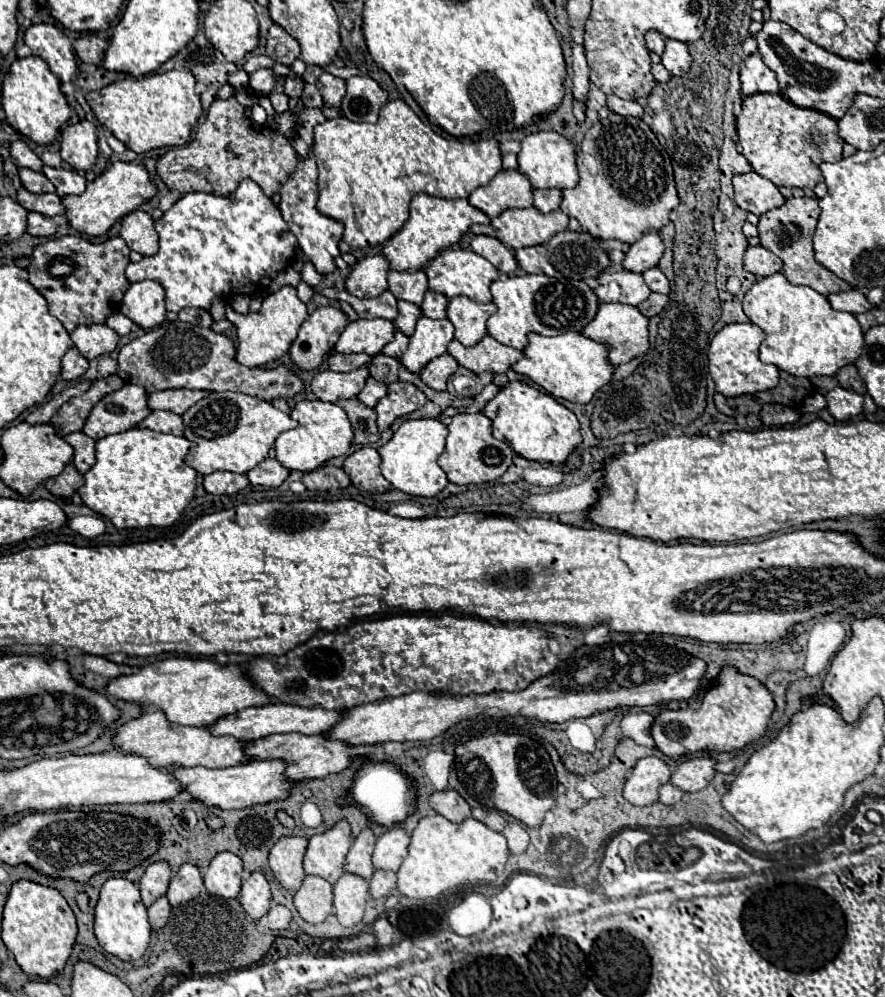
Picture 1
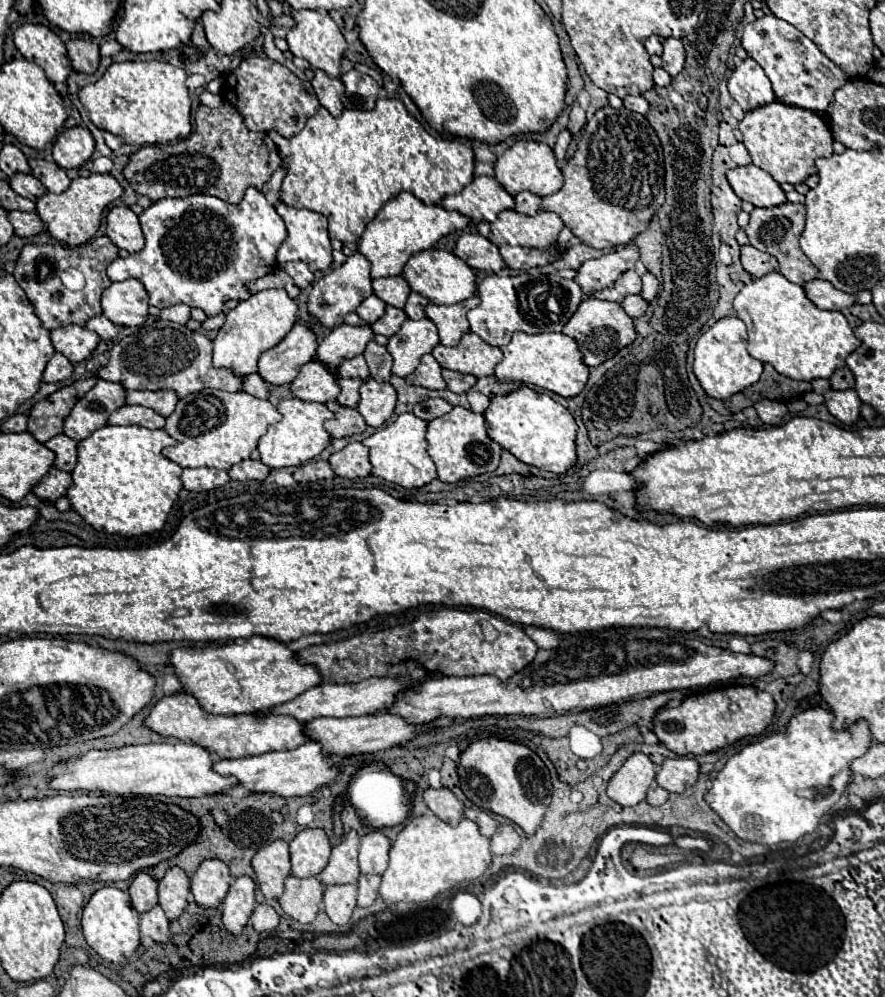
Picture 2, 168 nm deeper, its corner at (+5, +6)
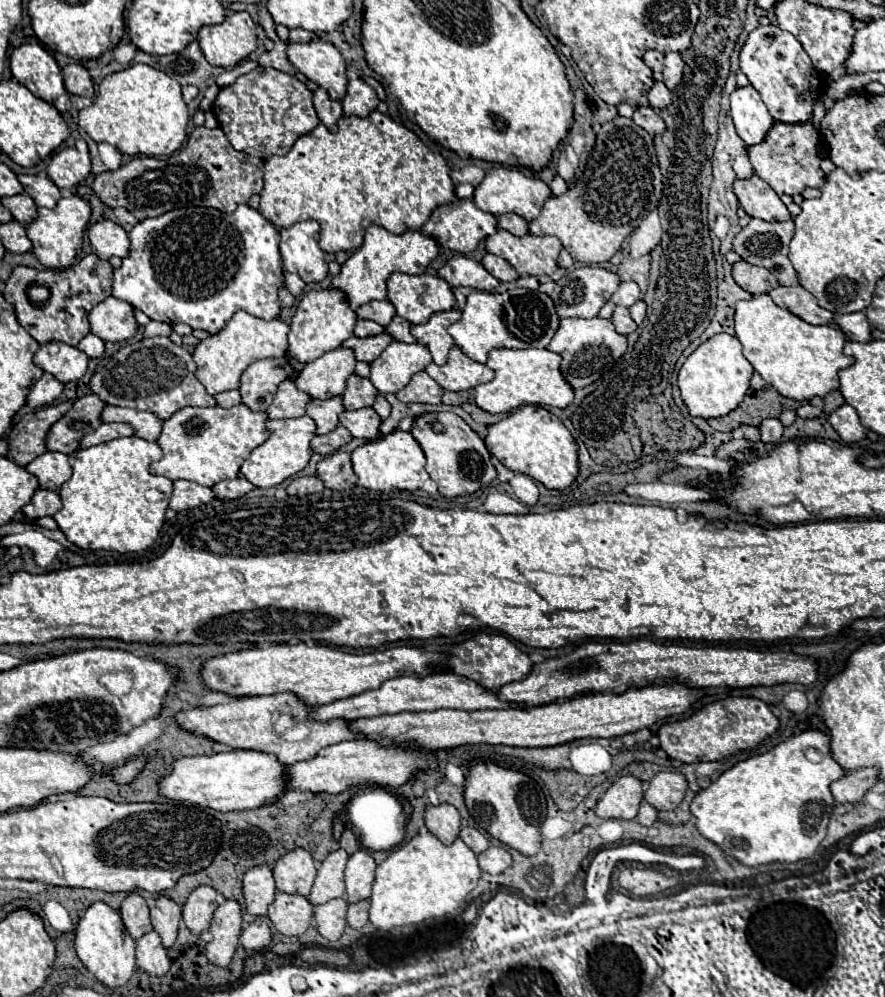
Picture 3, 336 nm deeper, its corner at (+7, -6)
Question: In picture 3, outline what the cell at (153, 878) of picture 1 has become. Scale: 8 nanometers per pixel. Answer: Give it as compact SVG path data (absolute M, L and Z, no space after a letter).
M130 893L122 901L120 915L122 915L122 923L124 923L124 927L126 927L126 931L130 933L132 939L140 939L142 935L152 931L148 905L146 905L146 901L138 893Z

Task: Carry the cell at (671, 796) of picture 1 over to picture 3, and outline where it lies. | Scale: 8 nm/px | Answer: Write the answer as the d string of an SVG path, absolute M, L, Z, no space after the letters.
M642 801L642 803L640 803L640 811L638 811L638 815L636 815L636 821L638 821L640 825L652 827L654 821L656 821L656 817L658 817L658 811L656 811L652 805L648 805L646 801Z

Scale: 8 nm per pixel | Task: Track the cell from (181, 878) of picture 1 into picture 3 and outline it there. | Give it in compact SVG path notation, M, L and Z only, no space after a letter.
M160 897L156 899L156 907L150 909L150 919L152 919L154 931L162 939L162 945L166 949L172 947L176 941L180 919L182 919L182 907L168 897Z

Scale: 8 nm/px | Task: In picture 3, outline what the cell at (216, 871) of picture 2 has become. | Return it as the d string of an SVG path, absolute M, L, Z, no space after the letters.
M200 885L186 899L182 907L182 919L194 935L200 935L210 927L210 919L214 915L214 909L218 907L216 897L218 893L212 887Z

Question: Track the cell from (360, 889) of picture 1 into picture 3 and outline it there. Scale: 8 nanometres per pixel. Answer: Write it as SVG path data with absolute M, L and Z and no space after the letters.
M332 899L328 903L314 907L316 929L328 941L338 941L346 927L346 909L348 903L344 899Z

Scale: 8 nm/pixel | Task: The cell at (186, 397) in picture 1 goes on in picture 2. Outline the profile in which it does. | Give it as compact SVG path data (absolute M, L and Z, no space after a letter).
M160 389L160 391L128 391L126 403L128 405L150 407L156 413L168 417L174 411L176 403L178 403L178 395L176 395L176 391L168 391L168 389Z

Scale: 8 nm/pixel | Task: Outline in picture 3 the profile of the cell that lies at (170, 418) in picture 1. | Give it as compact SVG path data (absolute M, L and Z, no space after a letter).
M102 423L94 433L82 437L78 449L86 449L86 447L92 447L92 445L100 445L100 443L112 441L116 437L128 437L132 433L134 433L134 429L128 427L128 425L124 425L124 423Z

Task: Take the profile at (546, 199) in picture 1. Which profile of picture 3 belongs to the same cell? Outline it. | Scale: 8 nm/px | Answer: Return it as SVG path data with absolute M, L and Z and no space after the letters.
M506 213L506 215L498 215L498 227L516 235L516 237L524 237L528 235L528 221L524 221L522 217L514 215L514 213Z

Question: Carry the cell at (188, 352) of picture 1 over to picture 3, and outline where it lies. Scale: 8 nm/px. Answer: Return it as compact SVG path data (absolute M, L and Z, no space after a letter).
M152 337L122 347L104 367L100 367L90 377L90 389L106 405L150 411L164 421L172 417L178 409L188 405L196 407L216 405L214 397L208 395L202 383L194 377L194 371L196 365L192 361L190 351L174 345L168 337Z

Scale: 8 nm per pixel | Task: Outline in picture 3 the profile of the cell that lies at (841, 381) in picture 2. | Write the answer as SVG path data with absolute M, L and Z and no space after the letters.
M832 391L824 397L824 413L830 415L832 411L836 411L840 405L844 405L844 397L840 391Z

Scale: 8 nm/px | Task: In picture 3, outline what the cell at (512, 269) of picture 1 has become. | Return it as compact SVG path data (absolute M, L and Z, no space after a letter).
M456 254L447 261L446 265L438 271L438 277L450 283L452 287L464 285L480 291L494 291L500 283L482 267L482 263L462 254Z

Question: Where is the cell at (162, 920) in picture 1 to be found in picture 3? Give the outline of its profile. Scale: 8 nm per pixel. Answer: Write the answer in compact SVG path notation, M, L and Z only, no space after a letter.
M154 931L136 941L136 965L150 977L162 977L168 973L170 959Z

